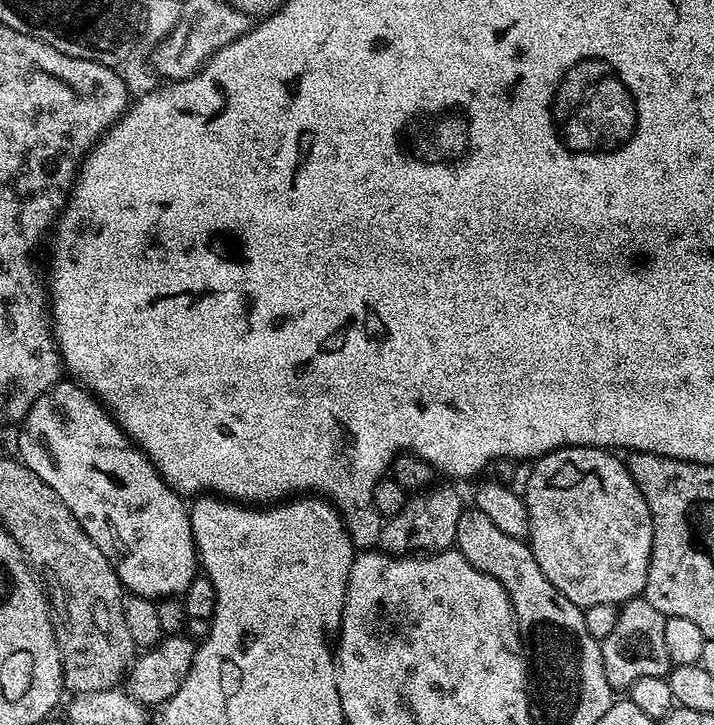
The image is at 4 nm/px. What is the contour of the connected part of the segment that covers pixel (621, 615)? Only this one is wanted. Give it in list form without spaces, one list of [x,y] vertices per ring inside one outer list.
[[[643,598],[629,600],[619,609],[614,630],[599,645],[606,682],[616,694],[627,693],[642,678],[667,677],[674,667],[666,650],[666,617]]]

